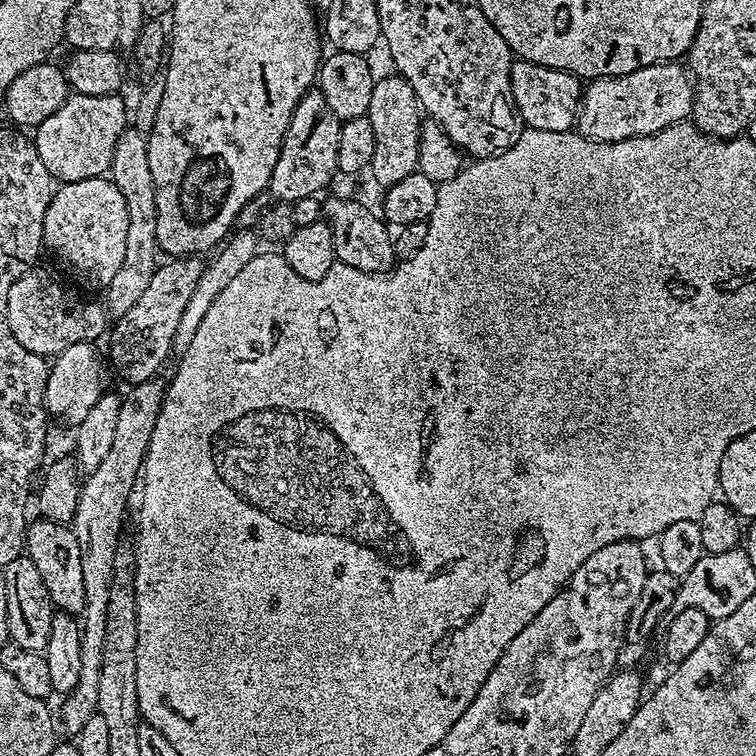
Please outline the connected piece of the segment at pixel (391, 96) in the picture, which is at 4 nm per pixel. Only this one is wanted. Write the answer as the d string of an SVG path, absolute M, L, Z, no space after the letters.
M393 74L376 80L367 118L372 124L375 138L375 152L369 162L370 171L372 170L375 182L386 190L419 167L417 156L422 108L410 83L401 75Z

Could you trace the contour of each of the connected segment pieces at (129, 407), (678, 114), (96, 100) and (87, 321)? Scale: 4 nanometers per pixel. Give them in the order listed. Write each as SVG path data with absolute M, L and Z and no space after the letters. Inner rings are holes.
M153 378L141 384L131 385L132 397L126 400L126 406L118 413L118 426L115 427L114 443L107 451L106 458L99 463L98 468L87 473L83 477L80 493L78 494L78 506L74 510L74 518L70 525L74 538L78 538L78 551L82 554L82 587L84 598L84 611L82 619L79 621L79 634L81 642L81 674L78 677L78 684L74 686L72 692L63 697L60 712L58 708L58 724L68 731L68 736L75 738L78 730L82 730L82 725L86 718L90 718L96 712L98 706L98 674L102 666L102 642L105 641L107 622L107 600L111 594L111 582L115 570L115 556L118 545L121 543L120 530L124 526L124 511L128 508L128 499L133 499L134 489L138 484L138 477L141 475L144 466L144 456L148 452L148 443L154 434L154 426L158 422L158 414L164 405L164 393L166 391L165 381L160 378Z
M675 61L640 67L630 74L591 81L582 92L576 128L581 136L598 141L624 141L657 133L685 121L692 113L695 81L689 69Z
M69 95L68 101L46 122L34 130L34 143L42 166L50 170L53 181L69 184L86 178L104 176L114 158L115 146L130 120L129 109L124 109L123 95Z
M33 267L32 271L22 274L14 286L10 286L8 325L14 338L18 338L18 342L22 342L22 346L34 354L55 358L68 346L96 342L100 335L104 336L110 324L105 305L100 302L95 304L94 301L63 288L46 269L40 267Z

